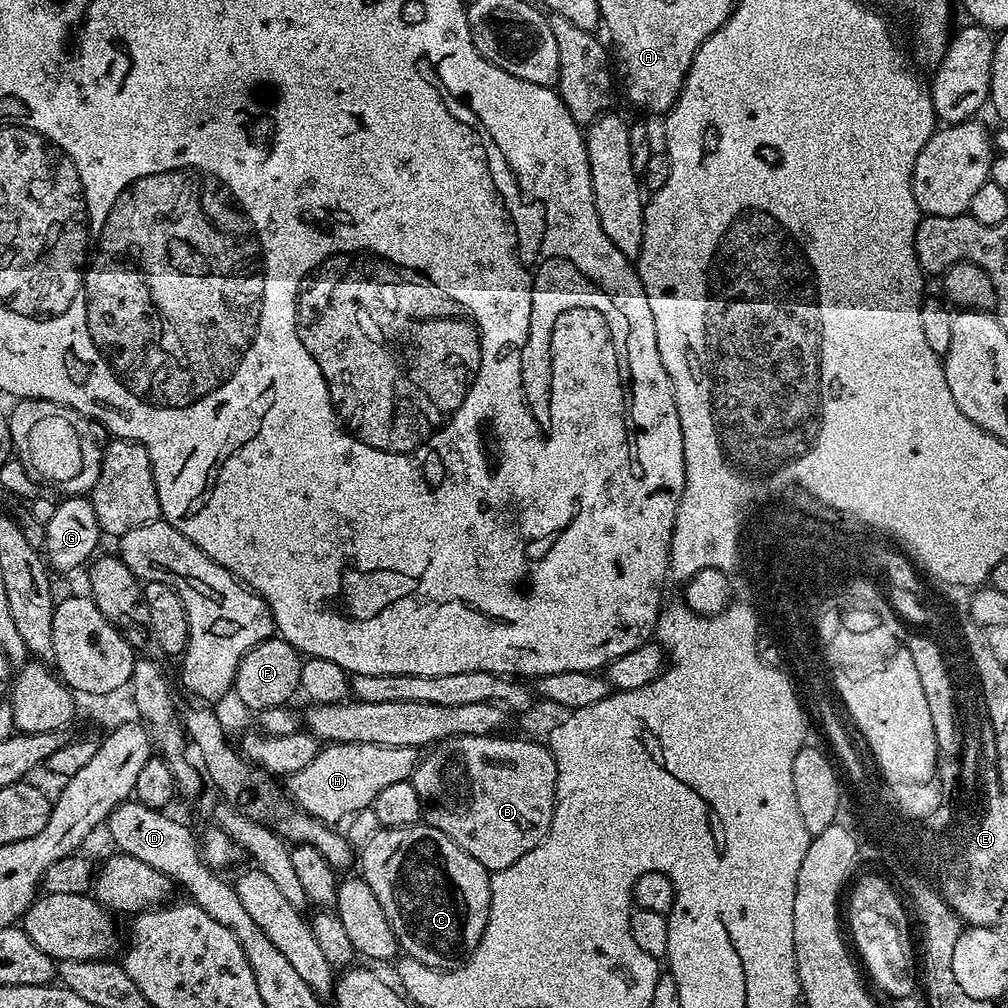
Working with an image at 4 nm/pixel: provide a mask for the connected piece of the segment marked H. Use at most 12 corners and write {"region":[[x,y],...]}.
{"region":[[324,744],[287,778],[292,803],[329,826],[411,780],[410,746]]}

